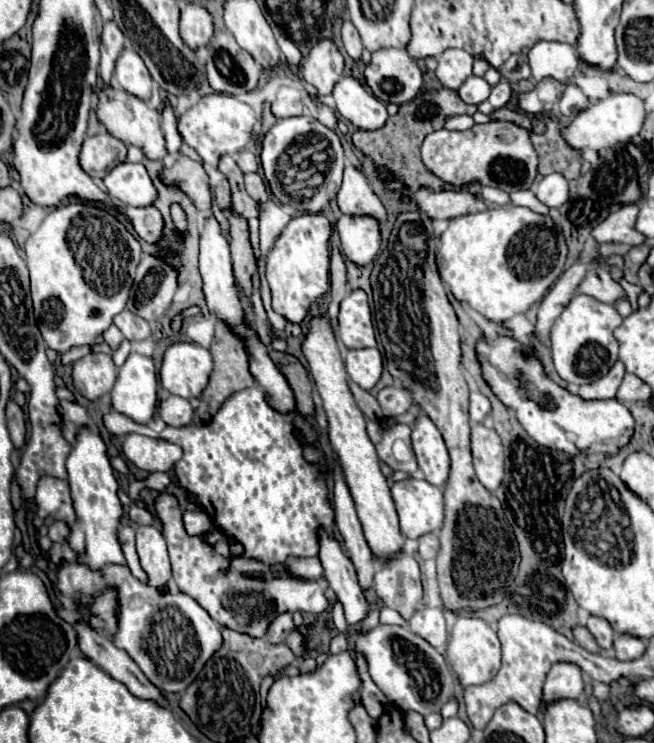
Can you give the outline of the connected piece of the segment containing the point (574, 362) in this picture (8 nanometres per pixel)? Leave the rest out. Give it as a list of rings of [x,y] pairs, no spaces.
[[[575,295],[551,329],[551,357],[559,377],[573,385],[585,385],[603,377],[617,361],[619,343],[615,341],[613,331],[621,321],[623,317],[613,305],[595,301],[587,295]]]

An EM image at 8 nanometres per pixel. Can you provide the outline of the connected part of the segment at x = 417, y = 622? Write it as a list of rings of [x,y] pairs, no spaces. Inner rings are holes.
[[[423,607],[409,619],[409,631],[423,637],[433,647],[443,647],[447,643],[447,627],[443,609]]]

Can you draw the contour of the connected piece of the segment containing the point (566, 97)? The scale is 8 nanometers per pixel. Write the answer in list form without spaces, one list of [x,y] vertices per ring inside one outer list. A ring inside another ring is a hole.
[[[567,83],[565,91],[559,99],[559,113],[561,115],[573,115],[585,107],[587,107],[587,97],[583,95],[583,91],[577,85]]]

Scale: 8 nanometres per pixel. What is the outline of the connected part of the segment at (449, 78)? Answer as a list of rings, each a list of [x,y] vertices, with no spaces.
[[[445,49],[437,61],[437,79],[449,89],[459,89],[459,85],[471,75],[473,57],[463,49]]]

